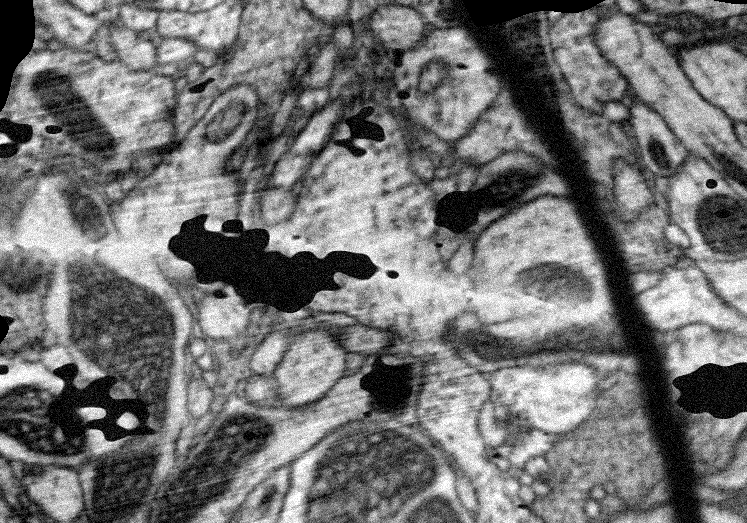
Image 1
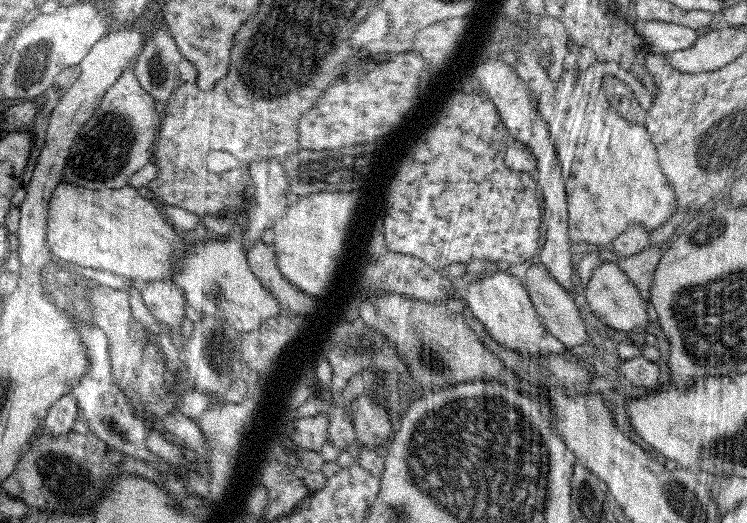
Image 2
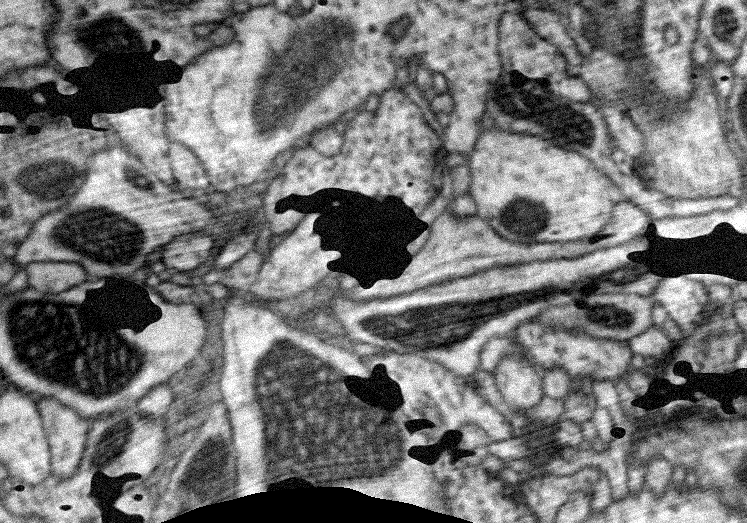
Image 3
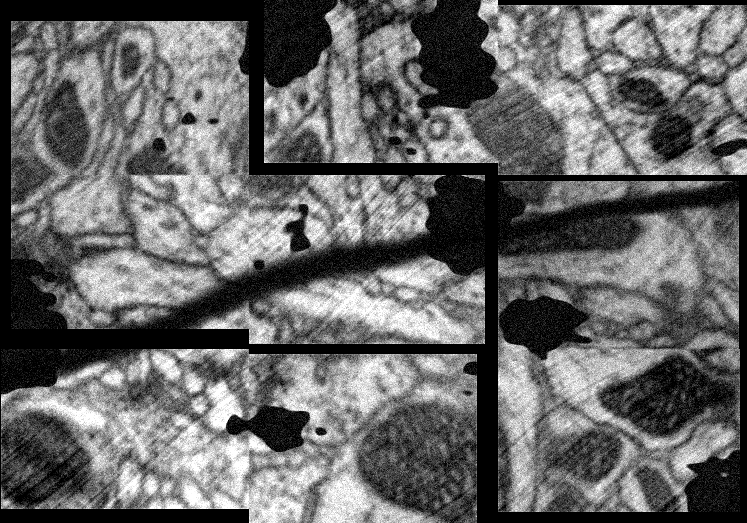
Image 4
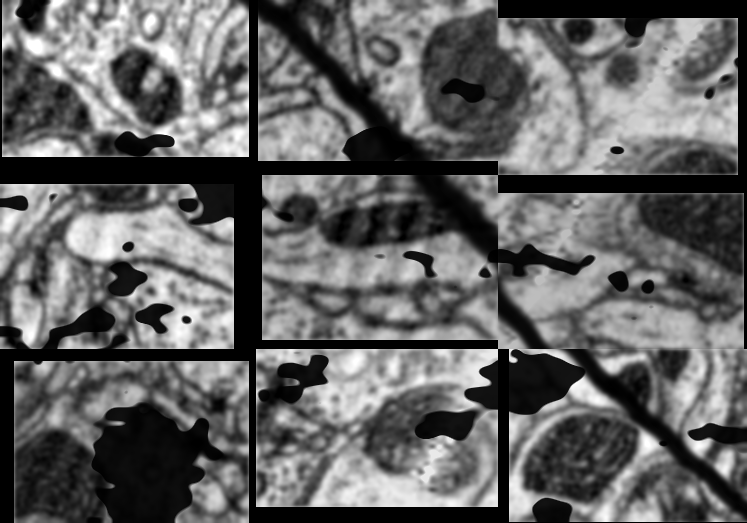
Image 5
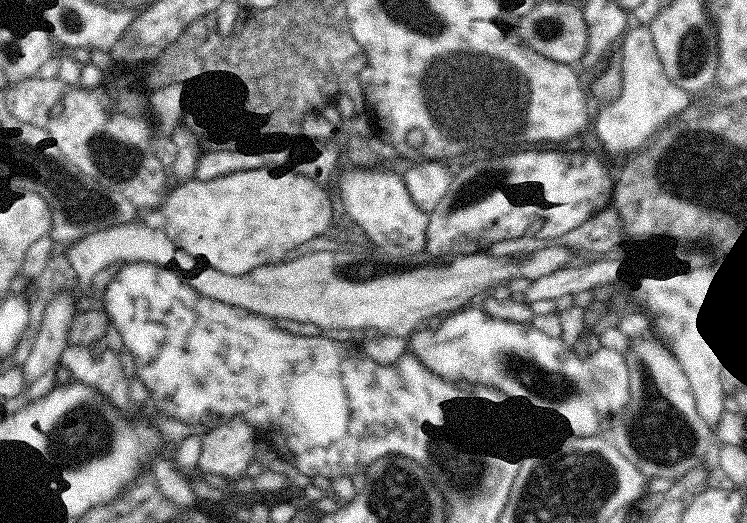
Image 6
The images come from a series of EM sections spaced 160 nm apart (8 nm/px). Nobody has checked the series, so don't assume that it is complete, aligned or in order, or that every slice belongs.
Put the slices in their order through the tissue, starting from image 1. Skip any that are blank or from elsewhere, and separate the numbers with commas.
1, 2, 3, 4, 5, 6

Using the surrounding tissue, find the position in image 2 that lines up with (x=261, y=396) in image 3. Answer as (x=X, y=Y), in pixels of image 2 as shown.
(x=540, y=460)

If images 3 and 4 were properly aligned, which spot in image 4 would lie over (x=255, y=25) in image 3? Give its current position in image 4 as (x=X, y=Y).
(x=566, y=108)

